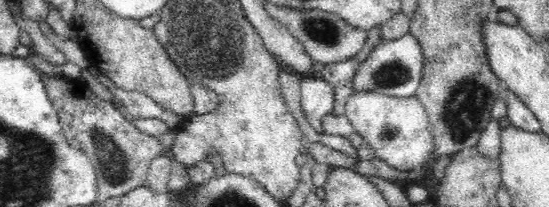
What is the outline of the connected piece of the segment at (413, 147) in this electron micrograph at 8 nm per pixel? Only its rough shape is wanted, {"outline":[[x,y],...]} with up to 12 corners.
{"outline":[[417,95],[349,97],[345,117],[377,159],[421,169],[435,151]]}

